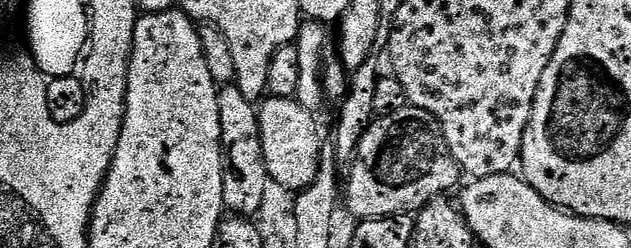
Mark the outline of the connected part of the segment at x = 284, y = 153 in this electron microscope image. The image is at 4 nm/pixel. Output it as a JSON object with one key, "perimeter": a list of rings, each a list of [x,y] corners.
{"perimeter":[[[271,97],[259,105],[260,137],[262,154],[266,162],[268,178],[284,186],[293,194],[308,188],[319,170],[319,154],[322,145],[320,132],[316,129],[317,117],[302,109],[297,99]]]}

